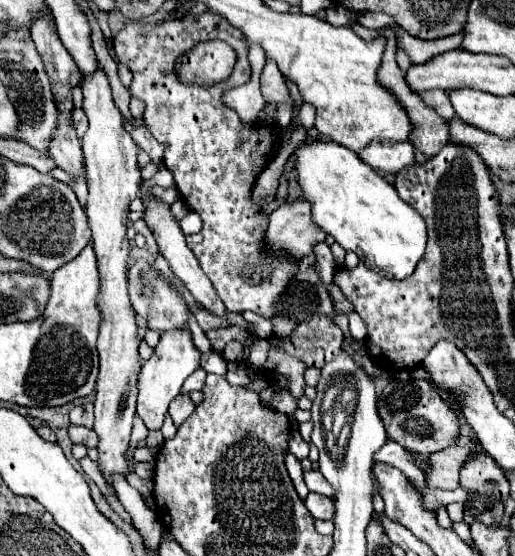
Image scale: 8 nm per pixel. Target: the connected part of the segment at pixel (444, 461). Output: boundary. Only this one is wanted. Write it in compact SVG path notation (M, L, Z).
M466 425L464 433L460 435L458 445L452 445L452 447L442 449L432 455L432 465L436 465L436 469L432 469L432 473L428 473L426 483L430 487L438 487L438 489L458 489L460 469L478 449L480 449L478 439L472 433L472 429Z

